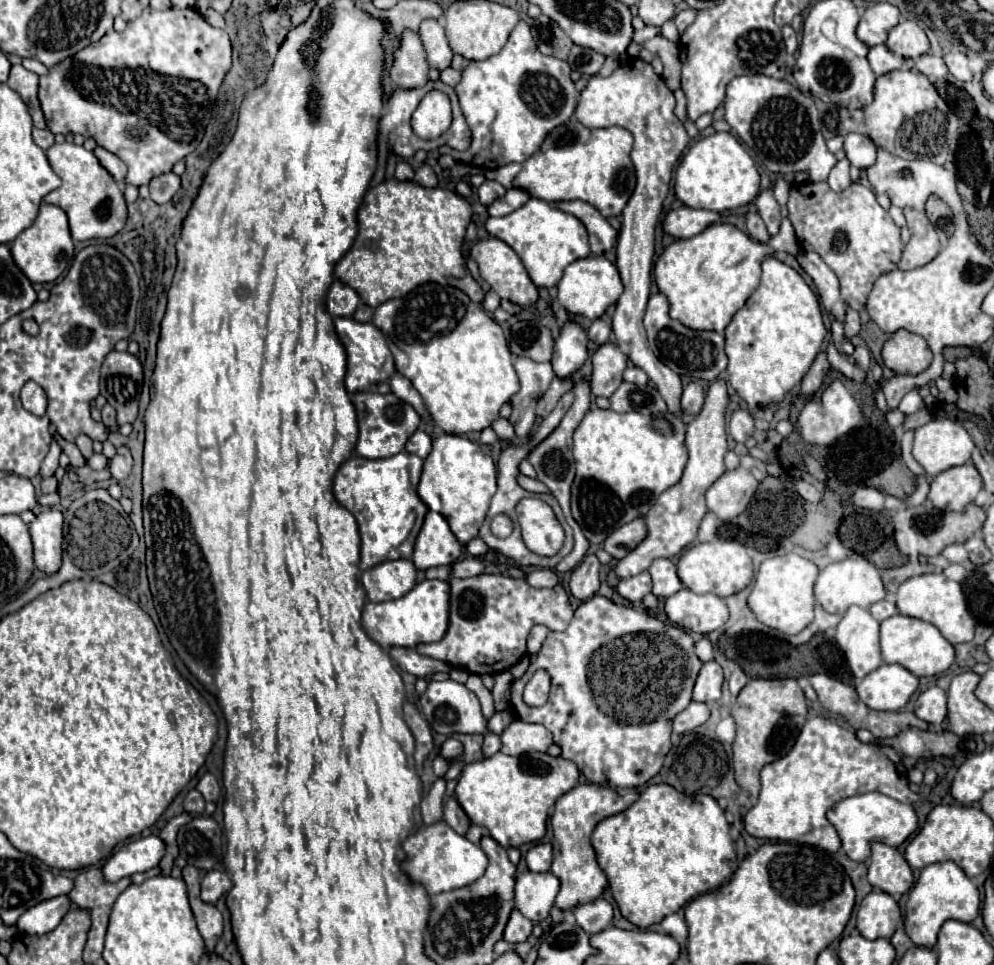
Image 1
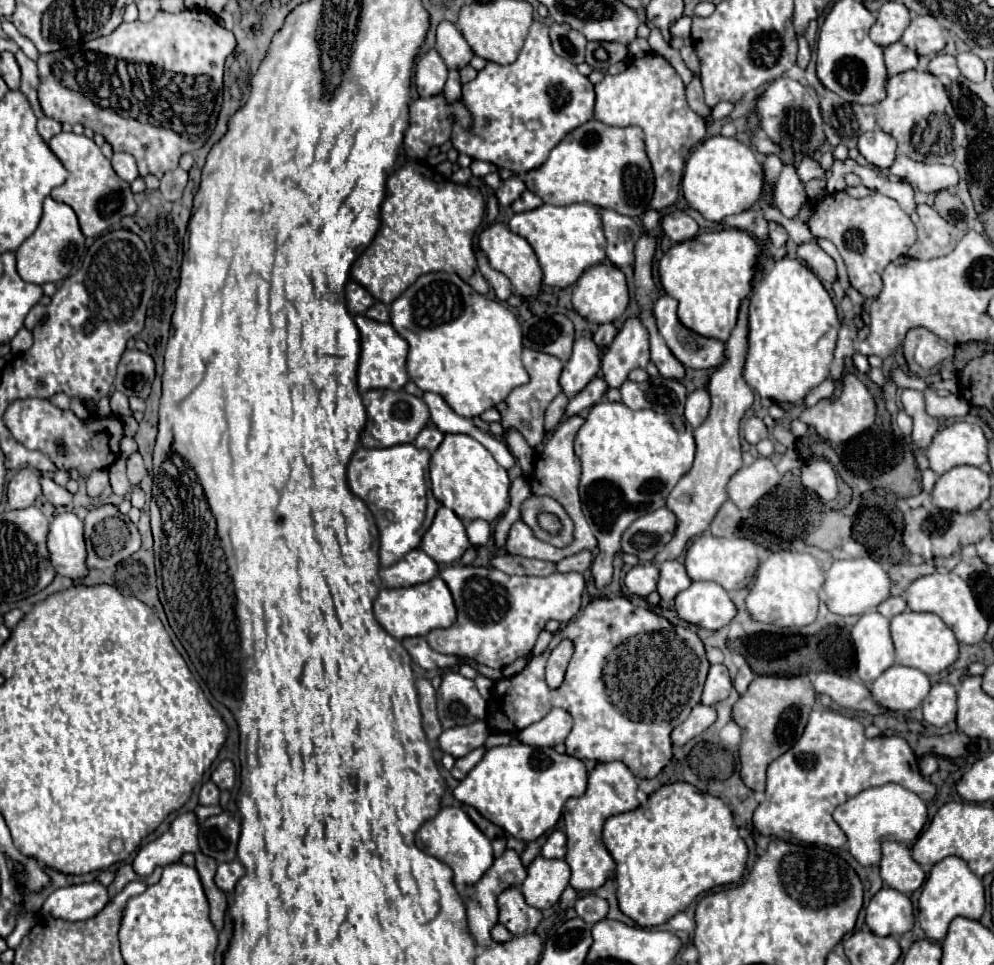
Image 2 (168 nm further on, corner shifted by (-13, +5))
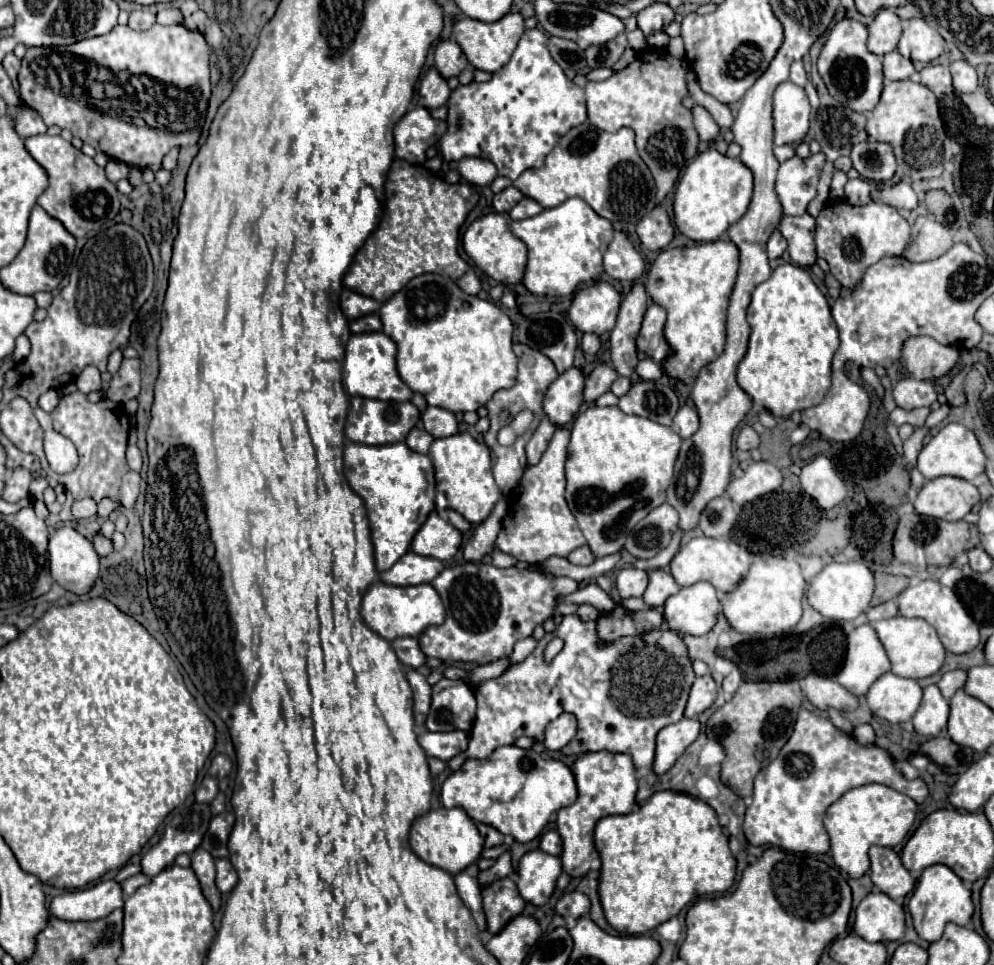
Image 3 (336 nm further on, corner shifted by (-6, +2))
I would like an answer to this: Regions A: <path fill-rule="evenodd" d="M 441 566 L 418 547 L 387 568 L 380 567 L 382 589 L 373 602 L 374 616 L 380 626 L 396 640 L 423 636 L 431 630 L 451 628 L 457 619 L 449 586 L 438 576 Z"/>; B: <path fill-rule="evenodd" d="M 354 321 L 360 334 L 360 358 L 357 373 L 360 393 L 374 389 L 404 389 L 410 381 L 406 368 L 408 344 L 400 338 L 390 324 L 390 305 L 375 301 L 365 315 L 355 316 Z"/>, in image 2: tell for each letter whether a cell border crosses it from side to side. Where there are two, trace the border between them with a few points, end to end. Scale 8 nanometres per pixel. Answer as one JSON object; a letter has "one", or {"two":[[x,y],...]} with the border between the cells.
{"A":{"two":[[437,575],[435,574],[427,581],[409,586],[382,588]]},"B":{"two":[[364,315],[377,321],[387,321],[389,323]]}}

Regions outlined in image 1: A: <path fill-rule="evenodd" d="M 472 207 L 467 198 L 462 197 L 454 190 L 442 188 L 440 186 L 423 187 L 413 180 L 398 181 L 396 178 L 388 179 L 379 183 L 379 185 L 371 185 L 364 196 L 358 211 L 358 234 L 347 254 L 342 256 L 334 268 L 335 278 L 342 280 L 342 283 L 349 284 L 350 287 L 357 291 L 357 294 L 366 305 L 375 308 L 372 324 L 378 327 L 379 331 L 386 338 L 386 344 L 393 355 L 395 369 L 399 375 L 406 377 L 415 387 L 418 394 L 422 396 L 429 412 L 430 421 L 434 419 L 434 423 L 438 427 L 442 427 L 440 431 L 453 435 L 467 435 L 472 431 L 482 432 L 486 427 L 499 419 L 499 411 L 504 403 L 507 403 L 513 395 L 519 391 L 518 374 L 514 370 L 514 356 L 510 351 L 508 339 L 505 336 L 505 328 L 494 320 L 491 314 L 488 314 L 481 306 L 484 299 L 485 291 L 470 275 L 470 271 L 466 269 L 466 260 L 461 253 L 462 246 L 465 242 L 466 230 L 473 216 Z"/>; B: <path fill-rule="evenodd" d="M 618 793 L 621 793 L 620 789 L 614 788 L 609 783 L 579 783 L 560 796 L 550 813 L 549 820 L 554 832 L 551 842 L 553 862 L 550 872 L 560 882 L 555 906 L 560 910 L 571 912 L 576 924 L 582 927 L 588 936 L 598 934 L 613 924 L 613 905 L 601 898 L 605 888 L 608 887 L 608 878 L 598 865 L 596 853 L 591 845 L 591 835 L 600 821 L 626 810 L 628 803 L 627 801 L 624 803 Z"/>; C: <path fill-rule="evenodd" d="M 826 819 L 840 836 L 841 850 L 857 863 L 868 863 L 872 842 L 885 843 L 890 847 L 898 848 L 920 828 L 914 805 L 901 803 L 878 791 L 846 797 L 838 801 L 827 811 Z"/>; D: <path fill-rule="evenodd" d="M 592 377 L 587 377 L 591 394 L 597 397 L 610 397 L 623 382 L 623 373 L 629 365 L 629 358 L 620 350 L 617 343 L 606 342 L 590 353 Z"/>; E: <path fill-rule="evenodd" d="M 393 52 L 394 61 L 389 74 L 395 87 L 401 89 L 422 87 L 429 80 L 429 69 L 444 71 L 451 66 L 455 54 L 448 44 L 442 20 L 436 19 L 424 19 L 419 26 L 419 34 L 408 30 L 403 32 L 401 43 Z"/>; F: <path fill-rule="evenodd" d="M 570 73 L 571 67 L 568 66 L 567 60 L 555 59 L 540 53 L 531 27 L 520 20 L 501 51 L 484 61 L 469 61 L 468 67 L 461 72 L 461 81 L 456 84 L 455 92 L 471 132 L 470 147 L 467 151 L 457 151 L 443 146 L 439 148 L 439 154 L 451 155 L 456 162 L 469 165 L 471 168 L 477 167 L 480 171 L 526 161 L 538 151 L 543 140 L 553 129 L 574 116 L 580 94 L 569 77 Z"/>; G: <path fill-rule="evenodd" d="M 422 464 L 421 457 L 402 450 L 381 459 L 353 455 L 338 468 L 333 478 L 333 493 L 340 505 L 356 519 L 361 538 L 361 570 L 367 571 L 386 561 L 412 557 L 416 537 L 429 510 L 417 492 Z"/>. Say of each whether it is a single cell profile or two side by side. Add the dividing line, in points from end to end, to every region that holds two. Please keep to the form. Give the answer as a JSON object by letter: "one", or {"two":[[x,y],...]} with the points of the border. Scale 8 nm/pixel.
{"A":{"two":[[479,304],[456,286],[429,281],[416,286],[402,296],[389,298],[374,307]]},"B":{"two":[[600,898],[594,898],[588,902],[578,904],[570,911]]},"C":"one","D":"one","E":{"two":[[419,34],[418,36],[425,50],[427,63],[430,68]]},"F":"one","G":"one"}

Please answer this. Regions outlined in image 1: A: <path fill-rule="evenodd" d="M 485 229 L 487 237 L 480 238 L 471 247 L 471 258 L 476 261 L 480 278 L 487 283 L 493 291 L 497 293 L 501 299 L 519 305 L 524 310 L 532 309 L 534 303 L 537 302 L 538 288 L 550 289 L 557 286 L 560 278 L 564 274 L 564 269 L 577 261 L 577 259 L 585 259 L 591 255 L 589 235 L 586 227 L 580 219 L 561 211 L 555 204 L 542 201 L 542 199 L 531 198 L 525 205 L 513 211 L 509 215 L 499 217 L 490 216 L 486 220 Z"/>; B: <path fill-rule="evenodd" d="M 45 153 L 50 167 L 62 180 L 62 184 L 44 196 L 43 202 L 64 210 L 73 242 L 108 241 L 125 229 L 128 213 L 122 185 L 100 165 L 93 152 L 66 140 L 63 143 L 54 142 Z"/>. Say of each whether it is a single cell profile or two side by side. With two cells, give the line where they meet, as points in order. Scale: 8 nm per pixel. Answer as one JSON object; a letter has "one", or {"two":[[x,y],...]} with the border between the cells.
{"A":{"two":[[487,235],[503,240],[513,250],[525,268],[527,275],[537,288]]},"B":"one"}

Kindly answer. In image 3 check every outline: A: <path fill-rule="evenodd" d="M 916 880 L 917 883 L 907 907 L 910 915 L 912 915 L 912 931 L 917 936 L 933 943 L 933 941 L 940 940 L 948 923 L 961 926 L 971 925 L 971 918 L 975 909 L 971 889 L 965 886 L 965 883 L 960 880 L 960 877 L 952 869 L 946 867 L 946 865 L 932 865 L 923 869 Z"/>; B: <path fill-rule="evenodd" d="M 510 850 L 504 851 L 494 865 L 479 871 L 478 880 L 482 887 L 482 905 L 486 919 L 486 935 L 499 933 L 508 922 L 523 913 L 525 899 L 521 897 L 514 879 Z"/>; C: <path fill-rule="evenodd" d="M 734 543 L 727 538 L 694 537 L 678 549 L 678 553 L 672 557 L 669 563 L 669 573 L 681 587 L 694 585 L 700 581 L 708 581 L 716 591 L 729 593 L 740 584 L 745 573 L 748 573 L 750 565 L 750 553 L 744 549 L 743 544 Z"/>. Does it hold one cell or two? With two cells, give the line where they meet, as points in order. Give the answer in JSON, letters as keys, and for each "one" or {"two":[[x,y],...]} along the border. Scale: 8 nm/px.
{"A":"one","B":{"two":[[513,877],[504,876],[497,878],[482,887]]},"C":"one"}

